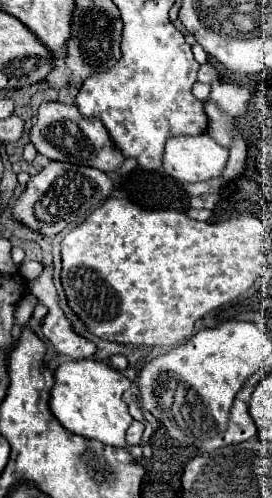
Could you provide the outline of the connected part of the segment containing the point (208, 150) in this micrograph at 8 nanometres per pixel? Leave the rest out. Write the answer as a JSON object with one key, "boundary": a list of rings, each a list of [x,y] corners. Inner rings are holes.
{"boundary":[[[209,134],[167,140],[163,168],[179,182],[203,182],[221,176],[229,150],[215,144]]]}

